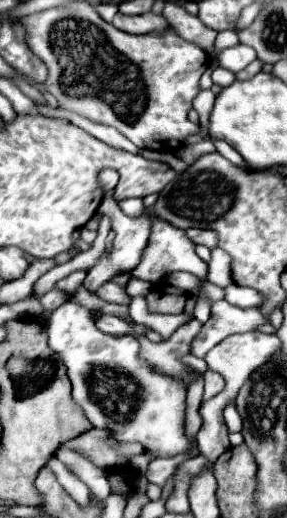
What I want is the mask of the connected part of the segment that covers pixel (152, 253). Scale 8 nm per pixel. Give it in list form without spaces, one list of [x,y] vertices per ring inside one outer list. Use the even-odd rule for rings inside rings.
[[[125,199],[125,201],[119,201],[119,207],[129,217],[149,217],[149,221],[153,221],[153,229],[151,229],[151,235],[149,235],[149,245],[145,247],[141,263],[131,271],[131,279],[153,281],[153,285],[155,285],[161,279],[161,275],[171,273],[171,271],[187,271],[187,273],[193,273],[201,279],[207,277],[207,263],[197,257],[195,245],[185,237],[183,229],[177,229],[177,227],[169,225],[167,221],[161,221],[149,207],[143,205],[143,199]]]

